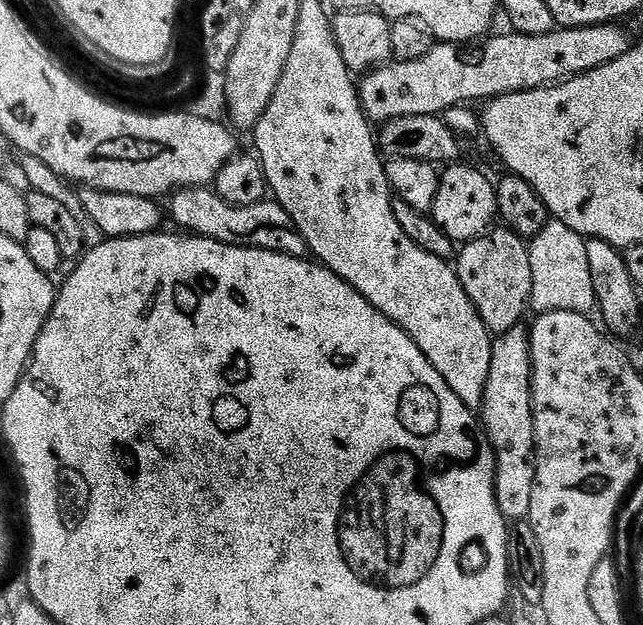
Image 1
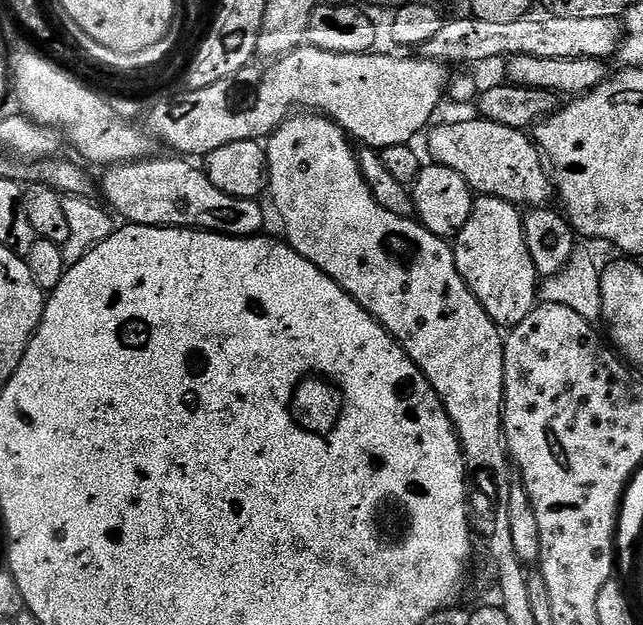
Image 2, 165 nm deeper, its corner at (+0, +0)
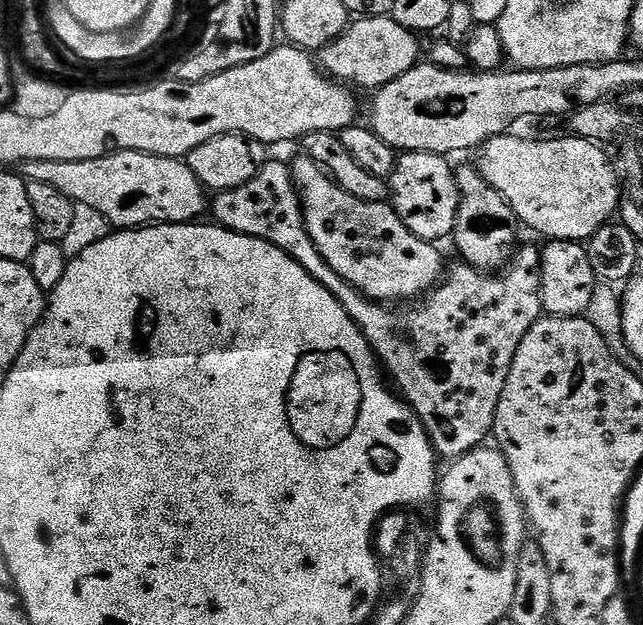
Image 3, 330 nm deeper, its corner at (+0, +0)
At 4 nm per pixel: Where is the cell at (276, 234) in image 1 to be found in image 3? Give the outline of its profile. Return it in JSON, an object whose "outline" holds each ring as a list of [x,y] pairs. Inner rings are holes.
{"outline":[[[109,152],[102,158],[83,160],[82,162],[46,162],[29,160],[18,168],[19,175],[33,184],[49,184],[73,202],[92,206],[108,219],[116,230],[131,230],[145,226],[161,224],[190,224],[201,219],[209,211],[210,196],[204,184],[194,178],[194,170],[183,159],[175,156],[151,156],[148,152]]]}

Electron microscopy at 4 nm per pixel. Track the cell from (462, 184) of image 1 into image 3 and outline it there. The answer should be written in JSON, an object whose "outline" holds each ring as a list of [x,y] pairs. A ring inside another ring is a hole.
{"outline":[[[406,152],[403,153],[397,159],[396,167],[394,168],[392,175],[390,177],[390,203],[392,205],[392,209],[398,214],[398,218],[400,221],[409,228],[413,234],[418,237],[420,240],[426,240],[429,242],[441,242],[440,240],[444,240],[453,235],[456,231],[456,215],[458,214],[458,210],[460,209],[460,191],[458,190],[458,186],[456,185],[456,174],[453,168],[453,165],[448,165],[449,161],[445,159],[445,157],[439,156],[438,154],[434,154],[433,152]]]}

